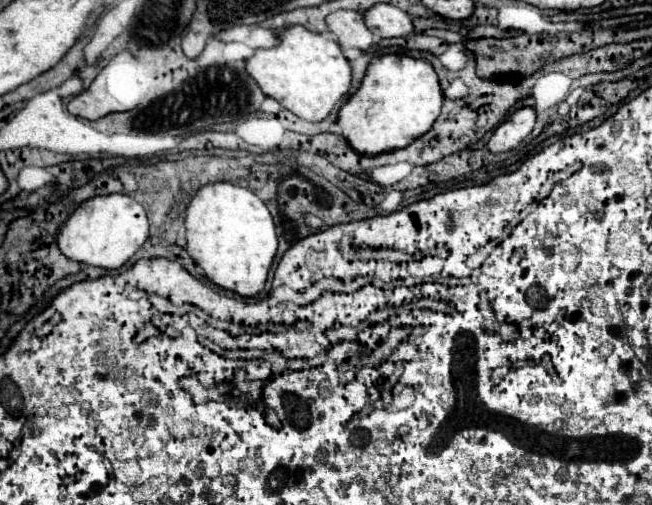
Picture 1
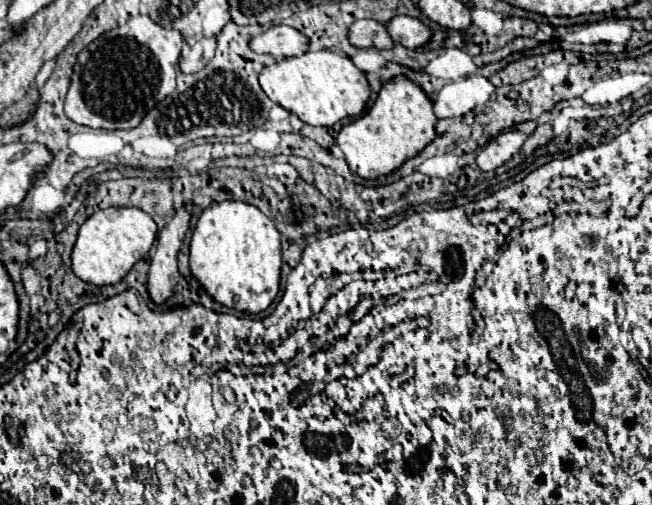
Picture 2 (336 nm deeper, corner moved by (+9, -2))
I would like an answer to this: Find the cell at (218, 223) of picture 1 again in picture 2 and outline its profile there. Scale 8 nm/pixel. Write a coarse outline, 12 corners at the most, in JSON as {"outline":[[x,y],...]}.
{"outline":[[242,201],[210,205],[190,271],[256,315],[276,299],[280,233]]}

